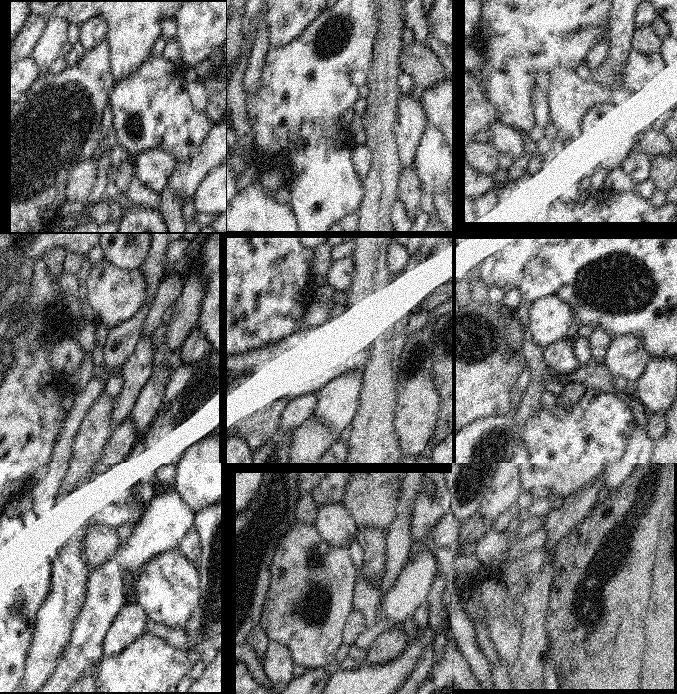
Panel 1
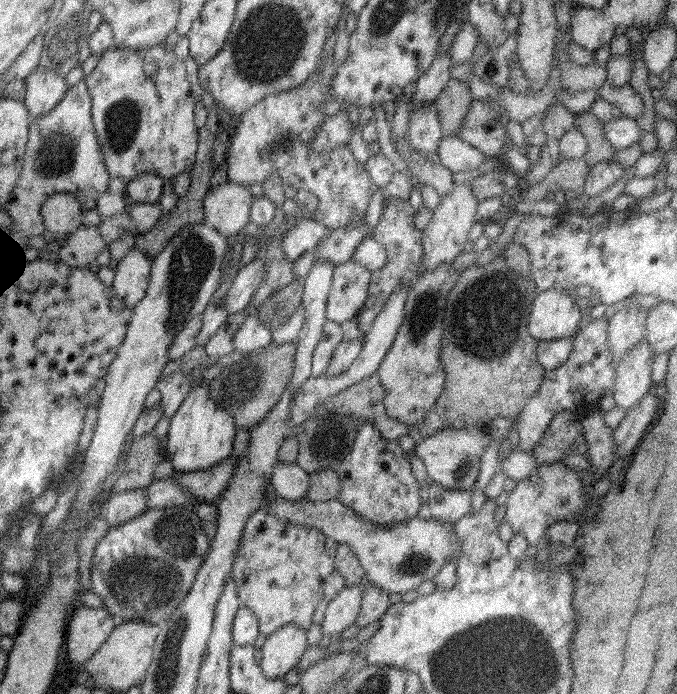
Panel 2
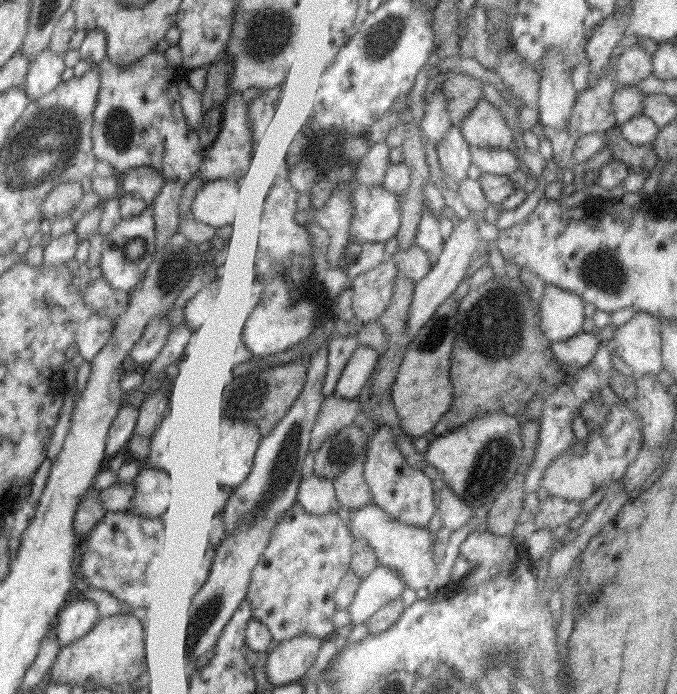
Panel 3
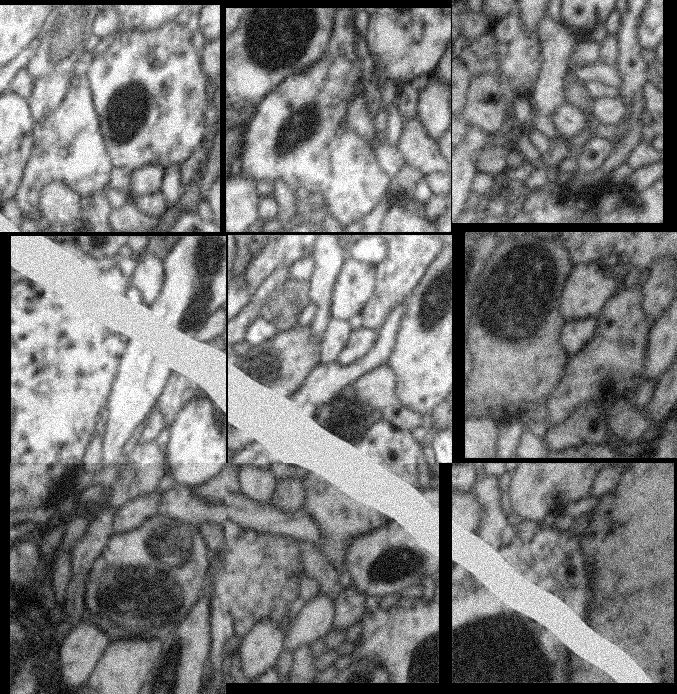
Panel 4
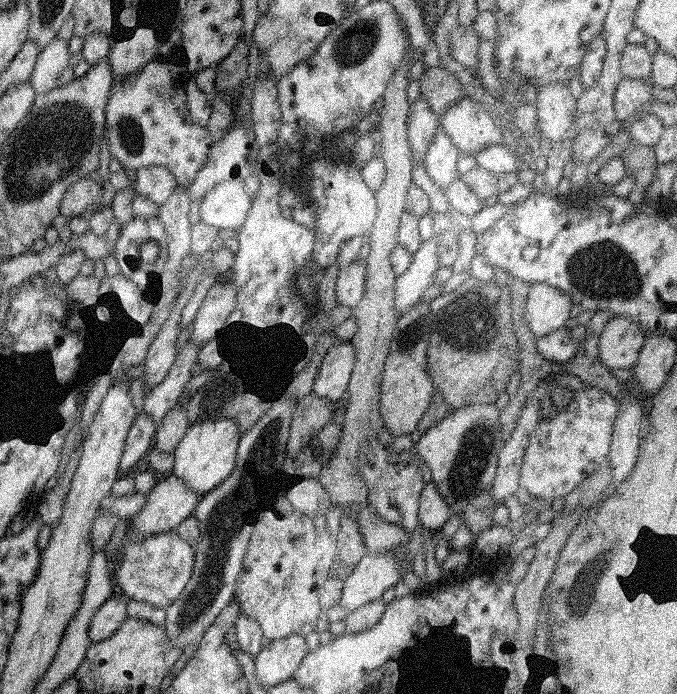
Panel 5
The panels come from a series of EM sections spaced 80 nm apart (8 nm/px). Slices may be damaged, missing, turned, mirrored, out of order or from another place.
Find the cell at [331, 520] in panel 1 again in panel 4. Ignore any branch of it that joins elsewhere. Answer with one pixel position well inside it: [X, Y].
[257, 484]

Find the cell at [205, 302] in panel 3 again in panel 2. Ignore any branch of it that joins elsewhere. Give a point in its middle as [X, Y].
[238, 298]

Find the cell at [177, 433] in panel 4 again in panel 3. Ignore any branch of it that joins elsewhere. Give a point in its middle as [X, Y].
[225, 455]

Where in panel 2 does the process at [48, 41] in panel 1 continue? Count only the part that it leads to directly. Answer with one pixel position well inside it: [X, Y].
[45, 88]

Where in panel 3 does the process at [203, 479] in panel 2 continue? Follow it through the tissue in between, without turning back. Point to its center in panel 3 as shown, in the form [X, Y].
[156, 490]

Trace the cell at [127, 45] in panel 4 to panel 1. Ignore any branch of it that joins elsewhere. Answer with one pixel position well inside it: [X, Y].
[152, 111]

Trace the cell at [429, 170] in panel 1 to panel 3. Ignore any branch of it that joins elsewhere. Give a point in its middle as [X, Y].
[454, 155]

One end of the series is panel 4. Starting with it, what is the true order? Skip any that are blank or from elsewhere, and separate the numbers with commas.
4, 2, 3, 5, 1

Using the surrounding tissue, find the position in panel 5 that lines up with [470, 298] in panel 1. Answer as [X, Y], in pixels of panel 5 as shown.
[460, 283]

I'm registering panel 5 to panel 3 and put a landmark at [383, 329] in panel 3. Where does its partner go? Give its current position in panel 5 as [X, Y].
[362, 324]

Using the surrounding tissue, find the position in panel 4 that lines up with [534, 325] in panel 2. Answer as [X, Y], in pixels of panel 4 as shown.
[562, 301]

